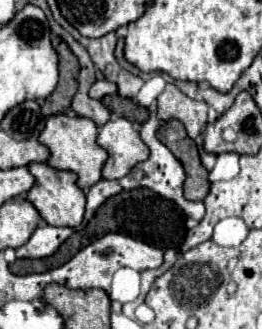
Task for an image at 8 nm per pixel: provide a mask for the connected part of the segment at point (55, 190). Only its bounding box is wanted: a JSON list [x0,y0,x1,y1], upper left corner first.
[27,162,85,228]

